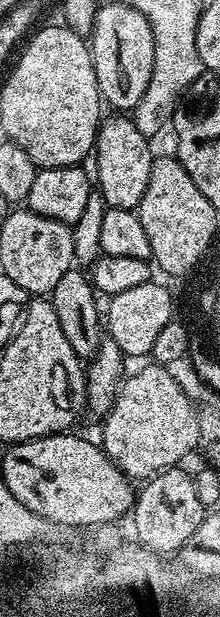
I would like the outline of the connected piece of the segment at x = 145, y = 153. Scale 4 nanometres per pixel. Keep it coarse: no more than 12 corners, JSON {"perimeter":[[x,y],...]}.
{"perimeter":[[128,115],[96,130],[94,185],[109,209],[135,210],[154,152]]}

